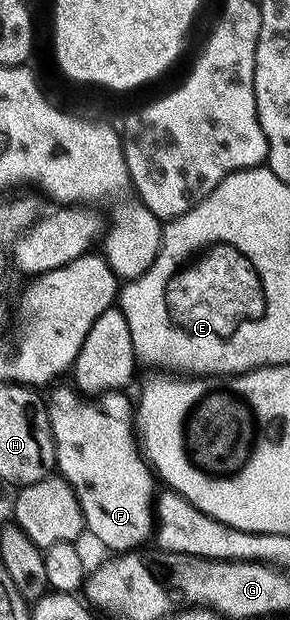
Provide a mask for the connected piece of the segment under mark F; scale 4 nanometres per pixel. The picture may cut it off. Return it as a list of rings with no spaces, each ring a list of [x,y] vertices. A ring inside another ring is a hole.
[[[55,386],[54,392],[48,395],[46,399],[46,412],[50,418],[50,428],[52,429],[52,437],[54,438],[54,462],[56,464],[56,471],[59,476],[66,479],[70,483],[71,489],[76,493],[78,504],[82,510],[82,516],[86,522],[85,529],[91,530],[104,541],[110,553],[125,553],[141,548],[142,542],[146,538],[153,536],[156,531],[156,490],[154,491],[154,483],[156,484],[156,476],[149,463],[146,462],[146,457],[142,453],[140,440],[136,434],[136,411],[132,406],[132,399],[126,396],[121,390],[104,391],[97,397],[87,397],[83,392],[70,387]]]

